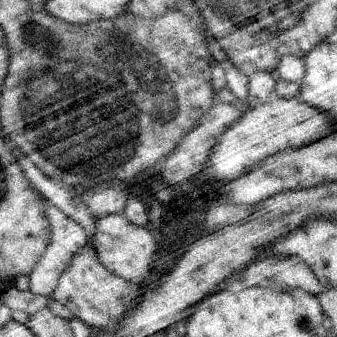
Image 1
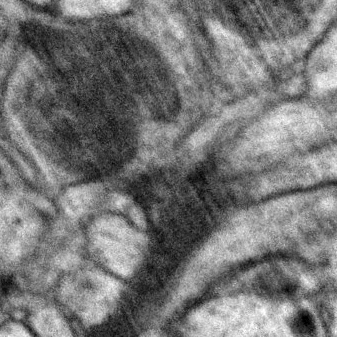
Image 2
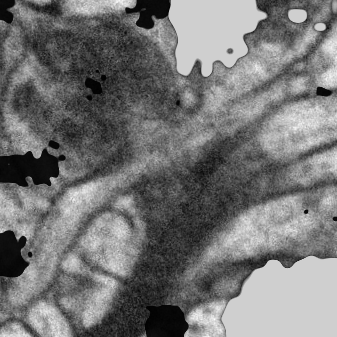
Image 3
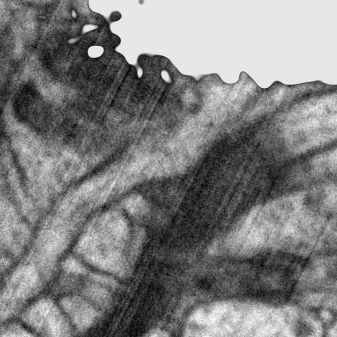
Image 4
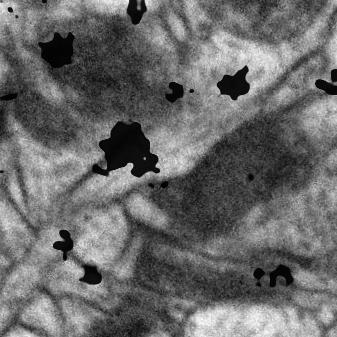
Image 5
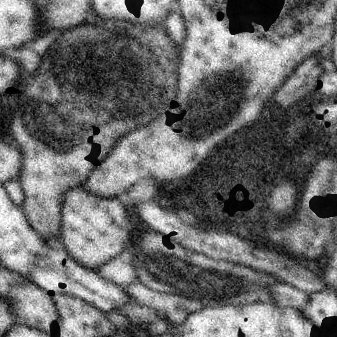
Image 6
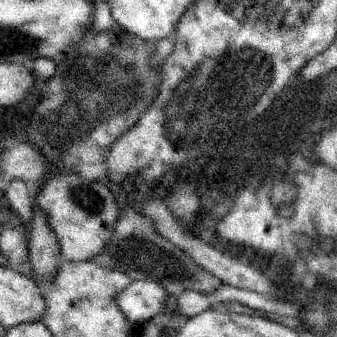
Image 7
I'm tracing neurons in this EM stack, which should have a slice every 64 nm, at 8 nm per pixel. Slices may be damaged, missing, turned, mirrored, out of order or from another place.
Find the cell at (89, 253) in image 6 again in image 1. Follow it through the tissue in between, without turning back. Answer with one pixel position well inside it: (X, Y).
(129, 251)

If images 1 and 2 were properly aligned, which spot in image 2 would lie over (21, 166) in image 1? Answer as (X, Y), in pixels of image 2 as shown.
(21, 166)

